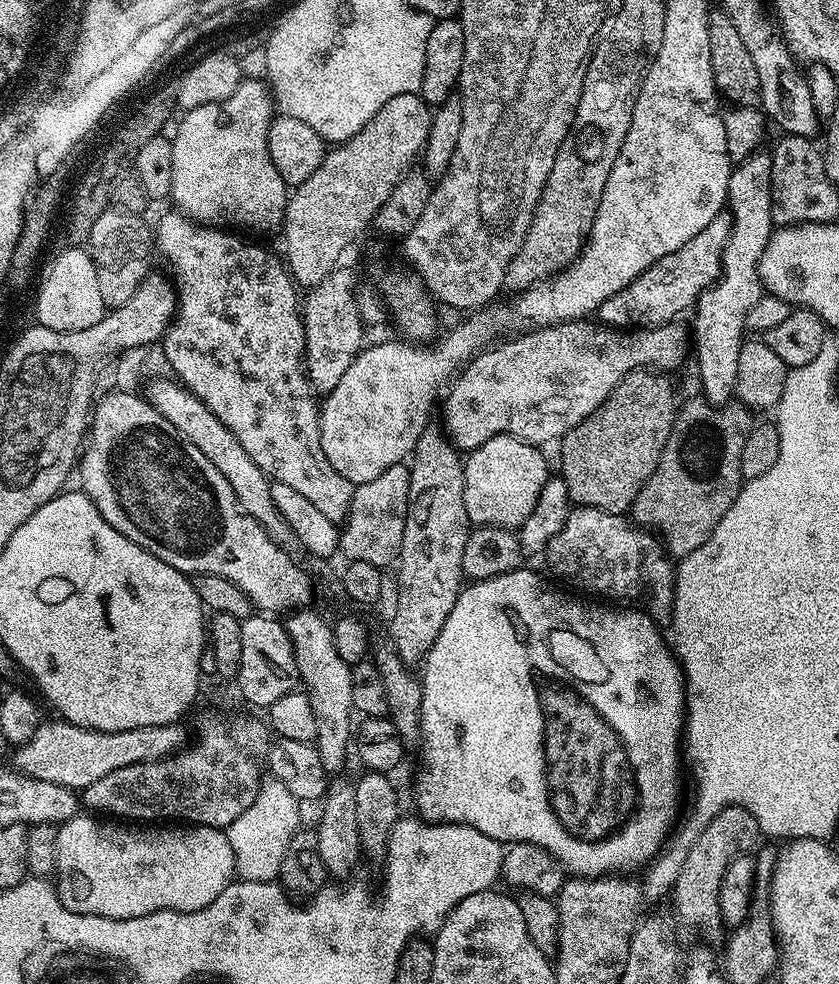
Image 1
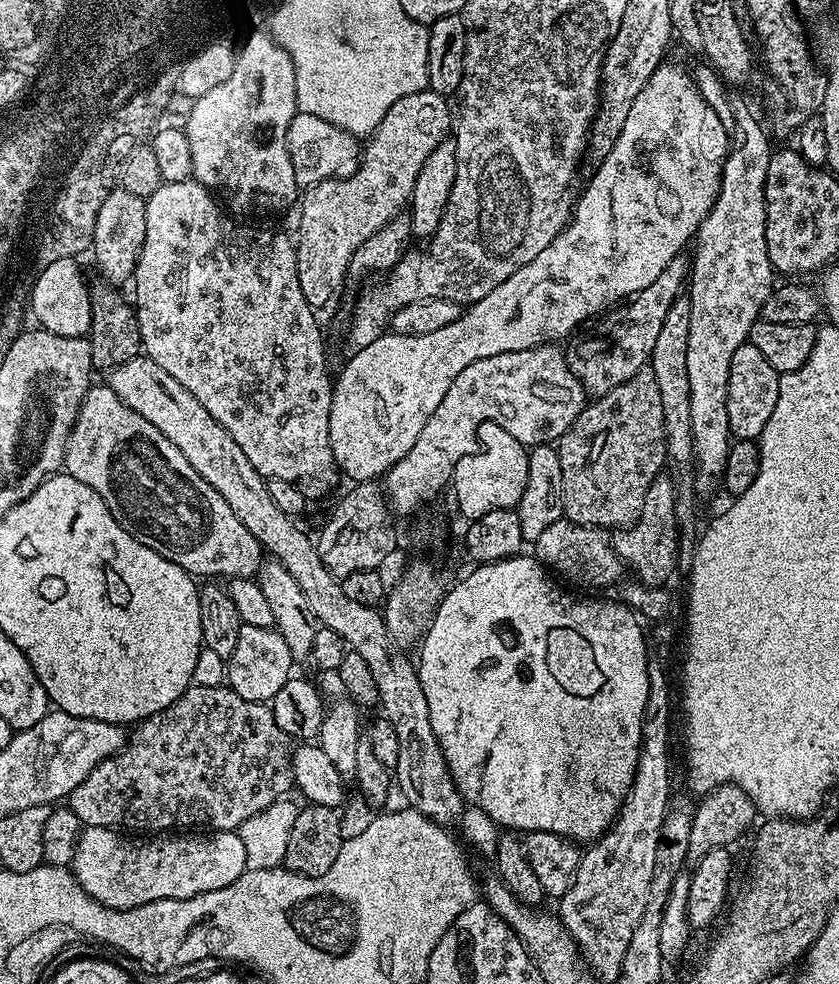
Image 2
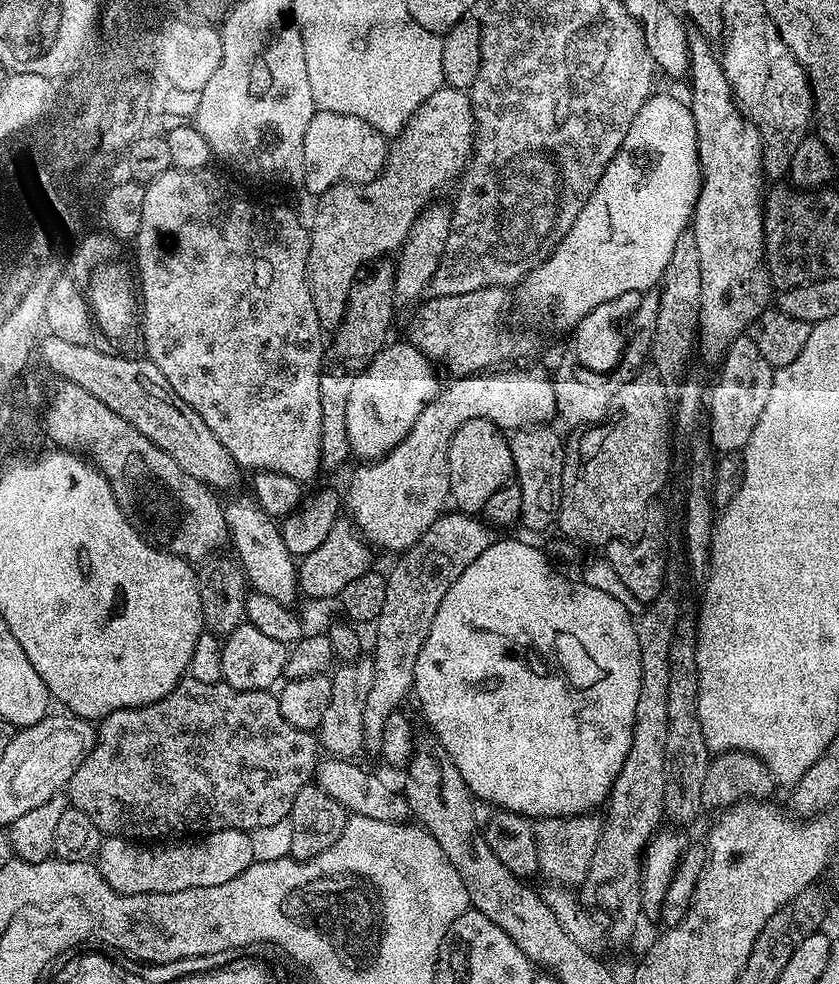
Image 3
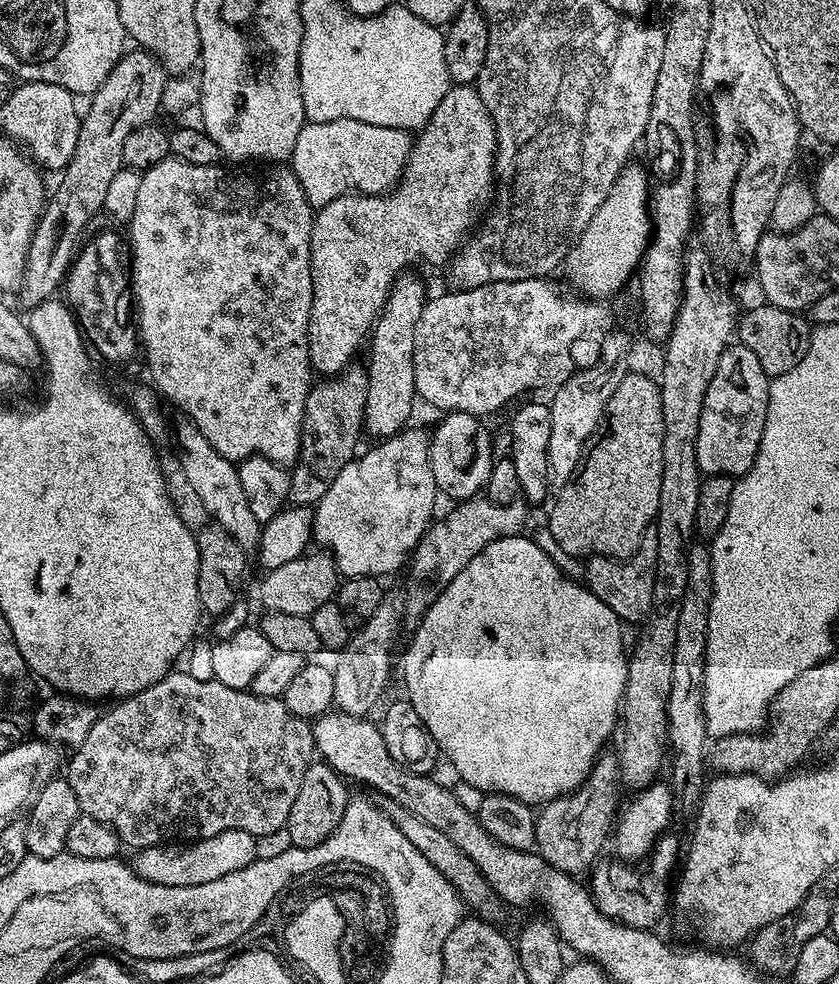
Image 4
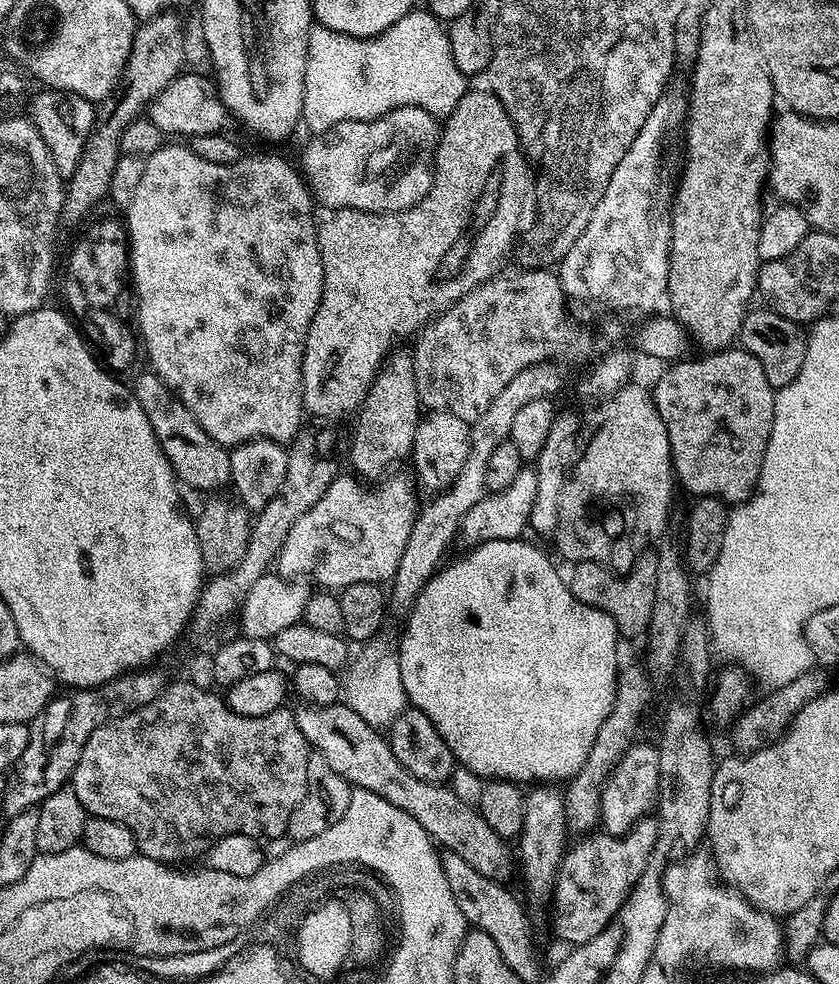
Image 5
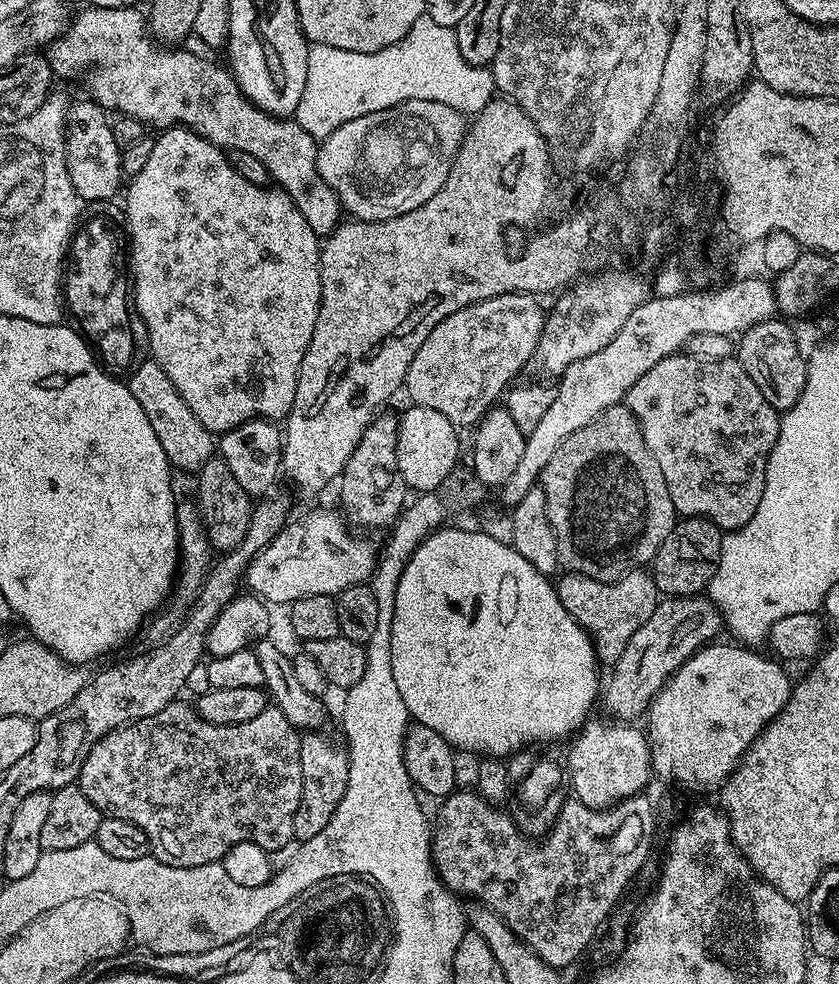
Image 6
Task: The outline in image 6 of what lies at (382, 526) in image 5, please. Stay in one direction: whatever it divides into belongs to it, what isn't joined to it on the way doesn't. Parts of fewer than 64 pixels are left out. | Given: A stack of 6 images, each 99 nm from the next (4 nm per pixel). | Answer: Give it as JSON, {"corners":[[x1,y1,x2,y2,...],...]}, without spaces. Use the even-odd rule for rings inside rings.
{"corners":[[320,508,308,513,304,518,286,524,284,529,264,547,248,564,245,572,245,585,253,594,267,603,291,605,298,598,313,597,314,594,336,597,350,586,367,583,376,569,378,550,370,546,364,538,358,538,341,513,330,514]]}

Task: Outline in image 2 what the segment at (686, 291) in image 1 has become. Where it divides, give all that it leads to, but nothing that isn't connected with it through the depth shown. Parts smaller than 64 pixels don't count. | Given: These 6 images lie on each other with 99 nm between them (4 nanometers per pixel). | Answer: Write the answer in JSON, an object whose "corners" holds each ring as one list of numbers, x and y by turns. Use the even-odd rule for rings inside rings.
{"corners":[[684,254,675,256,670,266,666,266,666,270,662,270,662,274,658,274,658,278,654,278,654,282,646,286,646,290,637,292,623,305,624,313,612,332,612,341,609,344,599,348,598,345,584,340,577,346,576,360,575,356,569,359,568,365,580,379,580,385,589,397,599,398,614,390,614,386,622,386,622,382,634,378,634,374,641,372,651,361,658,330,662,330,662,322,666,322,666,310,670,310,670,306,685,291,689,276,689,257]]}

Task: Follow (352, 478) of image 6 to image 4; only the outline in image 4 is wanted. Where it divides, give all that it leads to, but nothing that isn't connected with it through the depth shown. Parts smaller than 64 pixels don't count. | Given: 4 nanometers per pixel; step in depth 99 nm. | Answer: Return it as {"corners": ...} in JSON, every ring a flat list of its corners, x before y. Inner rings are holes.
{"corners":[[401,274,392,284,391,291,376,319,367,345,368,389,364,403,363,431,376,436,377,441,402,432,412,416,412,403,417,403,416,383,414,382,414,330,418,330,418,318,426,303,424,284,416,276]]}

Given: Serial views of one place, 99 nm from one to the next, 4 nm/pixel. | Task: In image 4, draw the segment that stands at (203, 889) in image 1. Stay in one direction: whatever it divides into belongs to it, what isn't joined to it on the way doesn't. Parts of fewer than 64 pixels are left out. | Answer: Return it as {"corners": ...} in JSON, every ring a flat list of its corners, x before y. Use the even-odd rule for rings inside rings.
{"corners":[[226,830,205,840,169,842,159,848,141,848,135,856,136,873,146,878,146,882,158,882,162,886,202,886,255,862,256,837,246,830]]}

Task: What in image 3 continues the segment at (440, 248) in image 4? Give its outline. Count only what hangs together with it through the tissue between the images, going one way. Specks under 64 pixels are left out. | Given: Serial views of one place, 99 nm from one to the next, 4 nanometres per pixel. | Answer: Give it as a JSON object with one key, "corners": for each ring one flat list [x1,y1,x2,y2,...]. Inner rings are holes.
{"corners":[[439,88,434,90,434,94,430,94,430,98,426,98,426,102,422,102,422,106,418,106,418,110,414,110,404,129,391,141,384,169,372,181,368,184,336,184,319,197,320,205,316,208,316,217,310,223,308,285,321,329,339,328,352,284,361,275,360,267,368,263,371,265,399,249,418,214,433,201,435,196,432,195,448,183,451,185,463,172,472,157,475,137,476,123,472,113,471,95,462,88]]}

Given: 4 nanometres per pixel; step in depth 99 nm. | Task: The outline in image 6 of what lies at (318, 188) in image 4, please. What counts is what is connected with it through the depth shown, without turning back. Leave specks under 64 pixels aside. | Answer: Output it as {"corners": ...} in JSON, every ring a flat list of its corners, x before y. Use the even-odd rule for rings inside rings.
{"corners":[[407,100,393,108,378,110,374,114,366,114,362,118,354,118,342,126,338,126,338,130,334,130,334,134,330,134,325,140,319,141,316,150,318,174,322,174,322,182,326,182,326,186,330,186,330,190,334,190,334,194,340,200,341,209,349,217,358,220,389,220,390,218,398,218,410,210,418,210,418,206,430,202,430,198,434,198,434,194,438,194,438,190,442,190,442,182,446,182,446,174,450,174,450,166,462,146,465,131,465,113,454,110,454,106,443,104,442,102,430,102,429,100]]}

